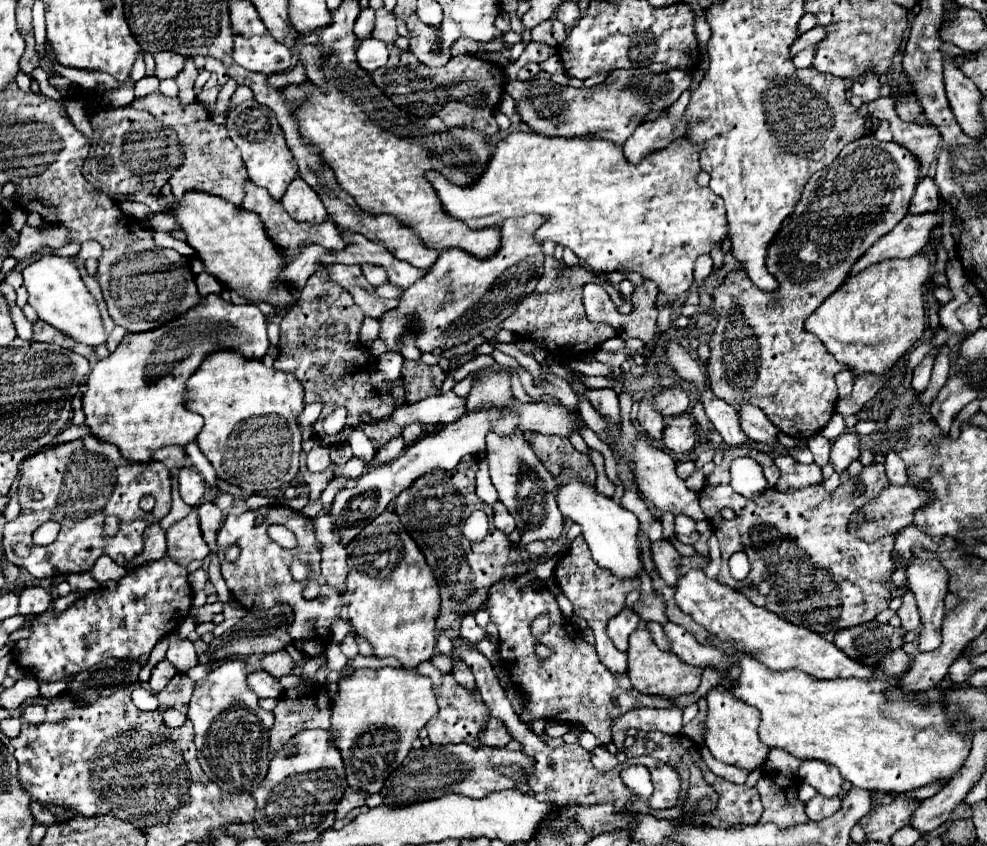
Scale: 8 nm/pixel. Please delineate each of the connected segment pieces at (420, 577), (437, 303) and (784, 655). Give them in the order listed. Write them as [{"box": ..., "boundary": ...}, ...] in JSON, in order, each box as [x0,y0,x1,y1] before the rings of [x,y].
[{"box":[342,512,440,668],"boundary":[[[382,512],[348,546],[348,578],[342,596],[354,634],[372,644],[372,656],[394,656],[402,668],[416,668],[434,656],[434,622],[440,610],[438,582],[420,548],[404,532],[398,516]]]},{"box":[380,214,546,352],"boundary":[[[540,214],[508,218],[502,224],[502,246],[498,254],[488,260],[472,258],[458,248],[444,250],[428,274],[402,294],[400,306],[380,318],[380,338],[386,340],[388,350],[398,350],[400,336],[410,328],[424,328],[424,352],[436,348],[446,352],[488,328],[498,328],[500,322],[514,312],[516,304],[536,288],[542,276],[544,252],[534,232],[544,220],[546,216]]]},{"box":[674,568,876,680],"boundary":[[[700,568],[680,576],[680,580],[676,582],[674,598],[680,610],[692,616],[694,622],[704,626],[712,636],[734,644],[734,648],[738,648],[748,656],[754,656],[770,670],[796,668],[818,680],[832,680],[832,678],[872,680],[876,674],[874,668],[868,668],[866,664],[858,664],[856,660],[850,660],[840,648],[836,648],[832,642],[826,642],[820,634],[802,626],[794,626],[784,618],[776,616],[774,612],[768,612],[766,608],[754,606],[744,594],[716,580],[710,580]]]}]

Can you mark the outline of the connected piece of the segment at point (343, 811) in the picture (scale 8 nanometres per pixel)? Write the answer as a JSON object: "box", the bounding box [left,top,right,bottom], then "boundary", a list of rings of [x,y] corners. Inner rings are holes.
{"box":[336,790,368,820],"boundary":[[[346,790],[344,798],[338,802],[338,808],[336,808],[336,820],[344,818],[344,816],[346,816],[350,810],[354,810],[354,808],[362,808],[364,802],[366,802],[366,798],[368,798],[368,794],[364,794],[364,792]]]}

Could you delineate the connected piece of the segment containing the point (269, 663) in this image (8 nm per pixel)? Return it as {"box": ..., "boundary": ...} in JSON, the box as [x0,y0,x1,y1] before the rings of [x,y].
{"box":[260,650,294,678],"boundary":[[[280,650],[280,652],[274,652],[274,654],[264,654],[260,664],[266,672],[270,672],[276,678],[290,674],[292,668],[294,668],[294,660],[290,658],[290,654],[286,650]]]}

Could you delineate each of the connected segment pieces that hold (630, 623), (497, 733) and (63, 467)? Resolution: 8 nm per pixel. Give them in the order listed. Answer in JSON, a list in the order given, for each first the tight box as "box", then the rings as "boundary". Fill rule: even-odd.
[{"box":[606,608,640,652],"boundary":[[[624,608],[618,616],[614,616],[608,622],[606,632],[608,632],[610,640],[614,642],[614,646],[620,652],[626,652],[628,650],[628,636],[638,628],[638,624],[640,624],[640,618],[632,610],[628,610],[628,608]]]},{"box":[480,718,512,746],"boundary":[[[490,718],[490,724],[488,728],[480,734],[480,742],[486,744],[486,746],[506,746],[508,742],[512,740],[512,736],[508,736],[508,730],[504,728],[504,724],[500,724],[500,720],[496,718]]]},{"box":[4,436,172,578],"boundary":[[[84,436],[62,446],[52,446],[26,458],[22,462],[18,494],[22,512],[16,520],[4,526],[4,556],[8,562],[26,568],[36,578],[90,572],[94,562],[104,554],[104,542],[112,542],[112,560],[126,566],[142,550],[144,528],[160,522],[172,506],[170,472],[162,462],[128,462],[114,446],[92,436]],[[36,490],[42,492],[42,500],[38,502],[30,496],[30,492]],[[142,496],[152,496],[156,500],[156,506],[150,512],[140,510],[138,502]],[[110,514],[120,518],[120,532],[114,538],[104,538],[104,518]],[[48,520],[62,526],[60,536],[50,546],[36,546],[32,542],[32,534]],[[16,544],[26,544],[30,548],[30,556],[18,558],[14,552]]]}]

